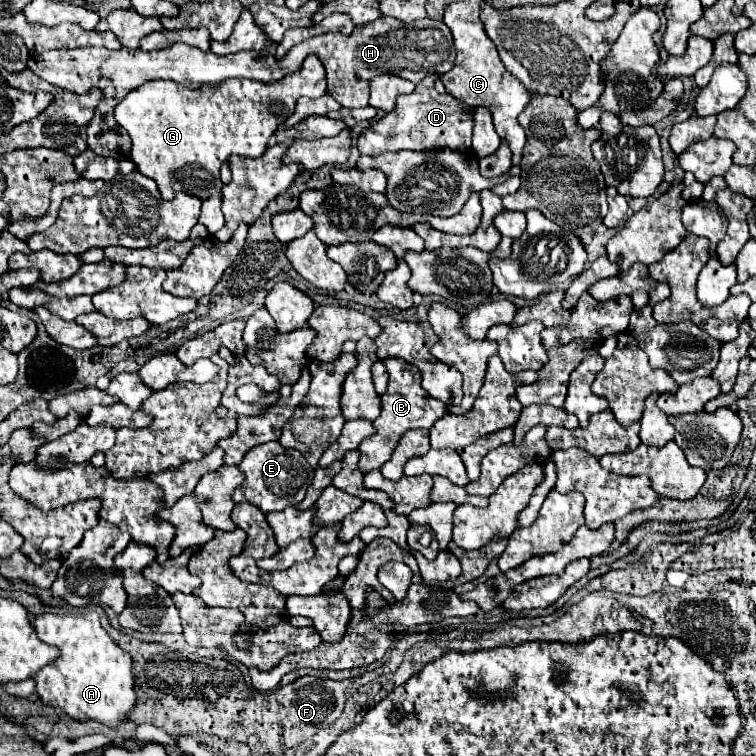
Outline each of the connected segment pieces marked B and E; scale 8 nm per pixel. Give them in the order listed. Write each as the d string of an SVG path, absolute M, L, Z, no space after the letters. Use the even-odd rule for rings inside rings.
M387 358L387 360L383 360L383 364L387 368L389 382L387 382L385 394L381 396L381 414L373 422L377 432L373 436L369 436L367 440L363 440L359 446L359 452L361 452L359 470L361 472L381 468L391 458L391 452L397 446L401 434L405 434L409 428L431 428L447 412L447 408L441 400L429 396L421 388L421 370L417 370L417 366L405 362L403 358Z
M267 442L249 450L239 464L239 470L245 474L245 482L233 492L233 502L249 502L265 514L285 510L287 506L295 508L305 498L305 492L313 480L313 468L305 456L297 450L285 450L279 442Z

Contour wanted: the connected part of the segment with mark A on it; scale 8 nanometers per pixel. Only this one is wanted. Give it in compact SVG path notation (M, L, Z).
M84 608L81 616L57 616L41 614L33 626L45 644L53 644L61 650L61 656L41 668L33 680L37 682L37 694L49 706L65 710L73 720L97 720L109 728L121 724L121 716L127 716L135 706L135 678L131 672L131 654L121 650L109 634L101 628L99 614L95 609Z

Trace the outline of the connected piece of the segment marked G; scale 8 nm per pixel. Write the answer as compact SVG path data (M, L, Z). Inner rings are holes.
M307 56L303 66L287 74L285 78L261 84L261 82L249 82L245 78L229 78L221 82L217 88L201 86L197 90L185 88L173 80L153 80L145 82L137 90L129 92L117 106L115 106L115 120L121 128L127 130L127 134L133 140L131 148L131 160L137 164L137 170L151 180L157 182L157 188L161 192L163 200L173 198L177 192L187 192L203 202L203 210L199 216L199 222L209 228L209 234L215 234L223 226L223 214L221 214L221 178L219 170L221 164L227 162L227 158L233 154L249 158L261 158L265 150L269 148L269 140L275 134L277 126L287 120L287 116L293 114L293 106L297 98L309 96L319 98L325 94L325 70L317 56Z

